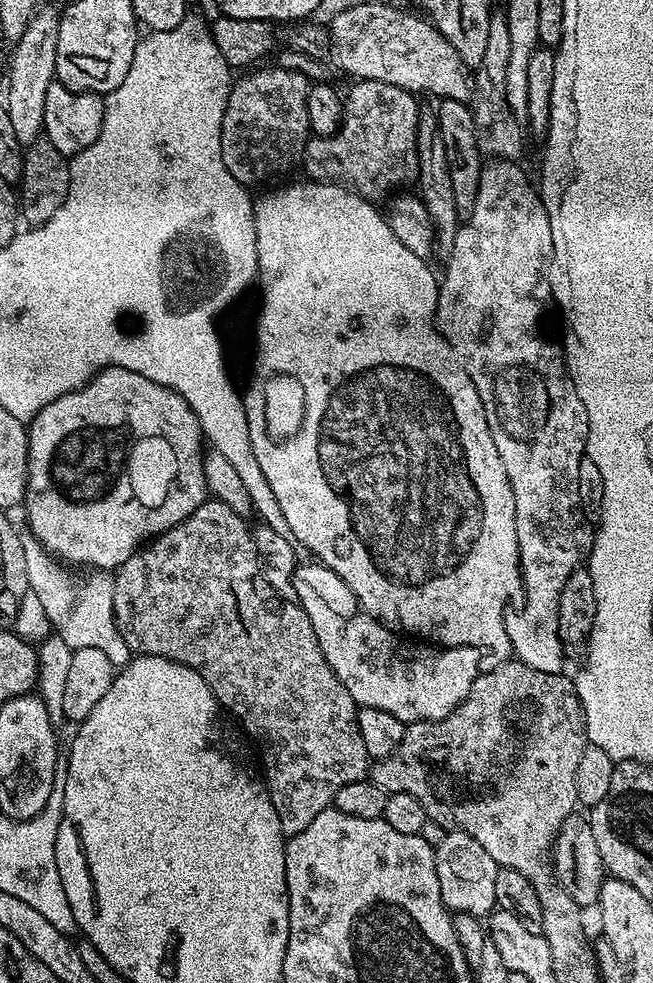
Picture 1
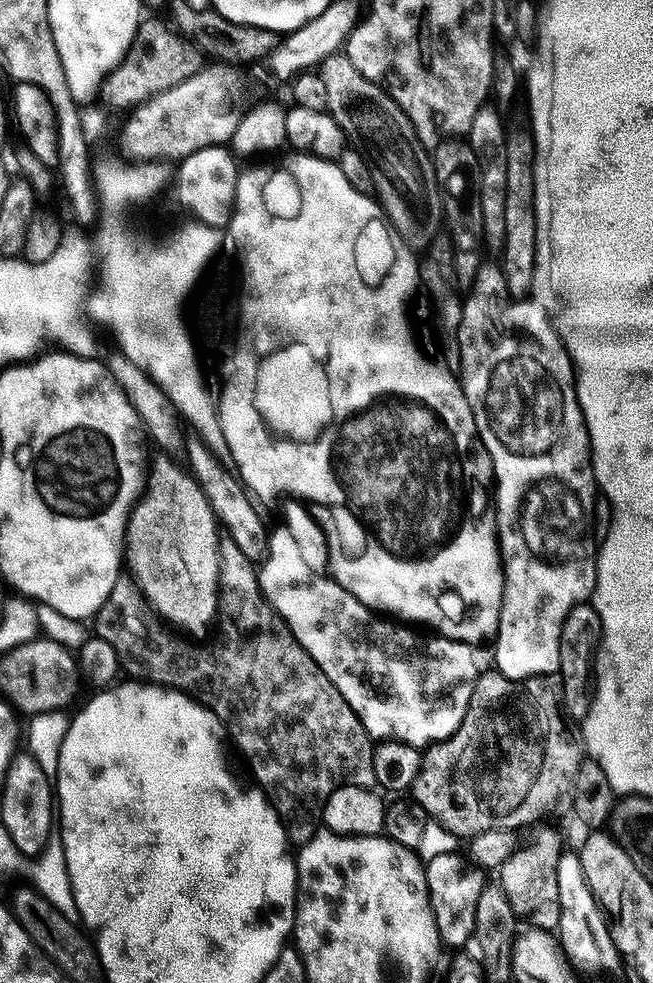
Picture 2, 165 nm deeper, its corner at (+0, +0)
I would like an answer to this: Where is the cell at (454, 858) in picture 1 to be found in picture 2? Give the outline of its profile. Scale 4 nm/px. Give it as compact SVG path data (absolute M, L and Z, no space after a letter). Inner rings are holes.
M459 851L450 854L438 854L438 858L427 861L428 897L432 903L432 913L436 916L436 925L440 938L452 950L460 950L464 943L473 939L476 931L474 916L478 910L478 900L486 883L485 869L477 866L467 855L460 856Z

